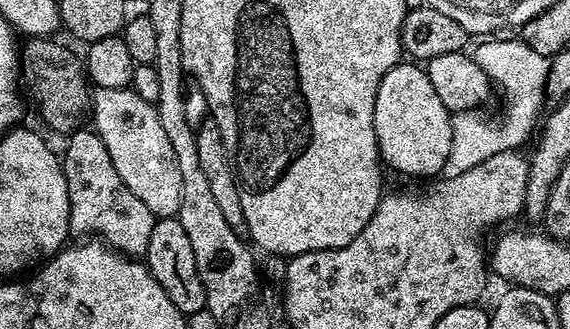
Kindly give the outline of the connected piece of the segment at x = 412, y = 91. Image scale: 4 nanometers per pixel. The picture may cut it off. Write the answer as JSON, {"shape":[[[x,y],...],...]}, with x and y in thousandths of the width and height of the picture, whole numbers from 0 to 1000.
{"shape":[[[704,185],[670,234],[656,307],[656,404],[668,486],[702,532],[744,544],[749,532],[770,535],[770,520],[784,511],[793,365],[742,201]]]}

